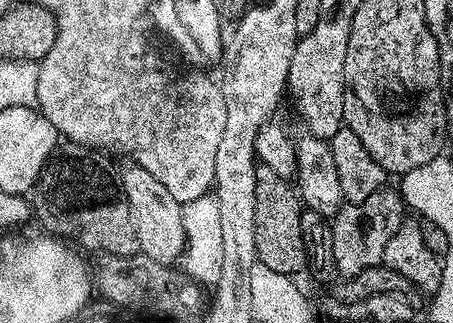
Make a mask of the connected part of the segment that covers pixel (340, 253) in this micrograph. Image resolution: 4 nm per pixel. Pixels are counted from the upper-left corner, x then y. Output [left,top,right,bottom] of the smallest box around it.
[331,189,406,276]

